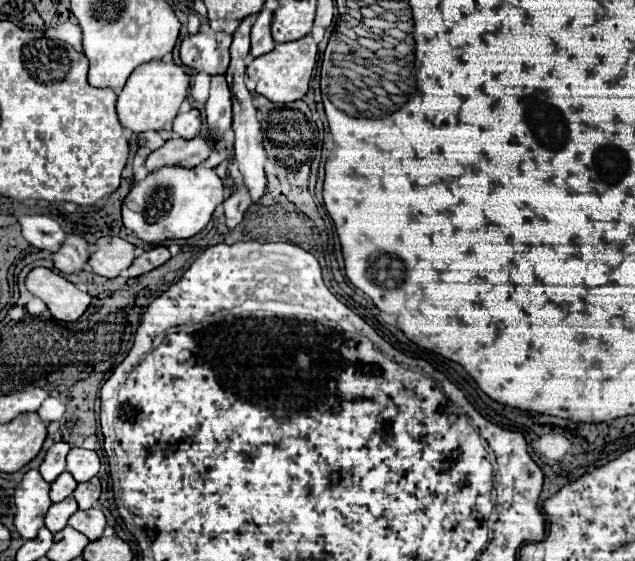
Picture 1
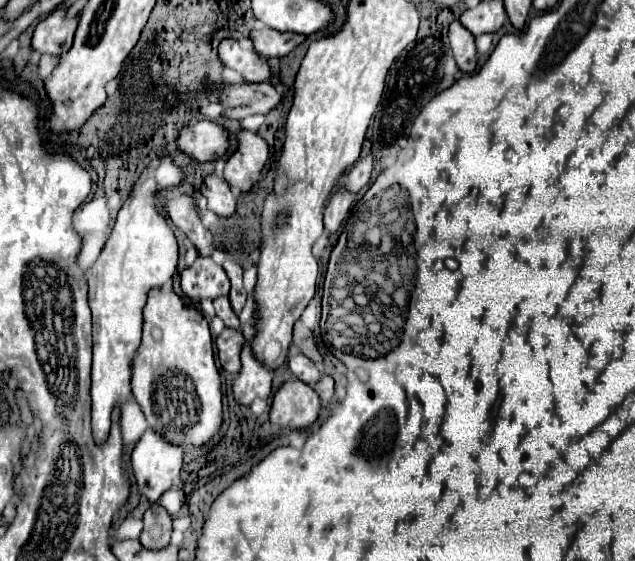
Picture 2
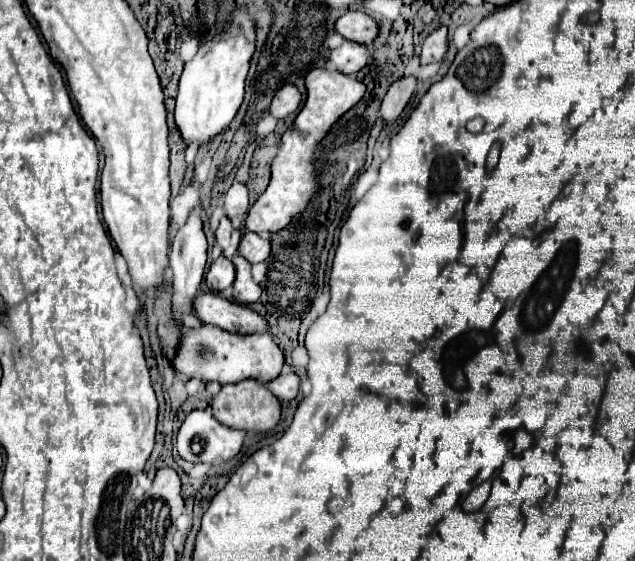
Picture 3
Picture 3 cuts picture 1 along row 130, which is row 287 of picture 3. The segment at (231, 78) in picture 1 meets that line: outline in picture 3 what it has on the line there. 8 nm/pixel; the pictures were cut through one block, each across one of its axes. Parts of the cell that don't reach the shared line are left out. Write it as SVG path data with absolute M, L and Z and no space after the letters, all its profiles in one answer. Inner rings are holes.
M242 256L232 260L236 266L236 280L234 280L234 300L240 304L254 304L258 302L262 288L252 280L250 274L250 262Z

